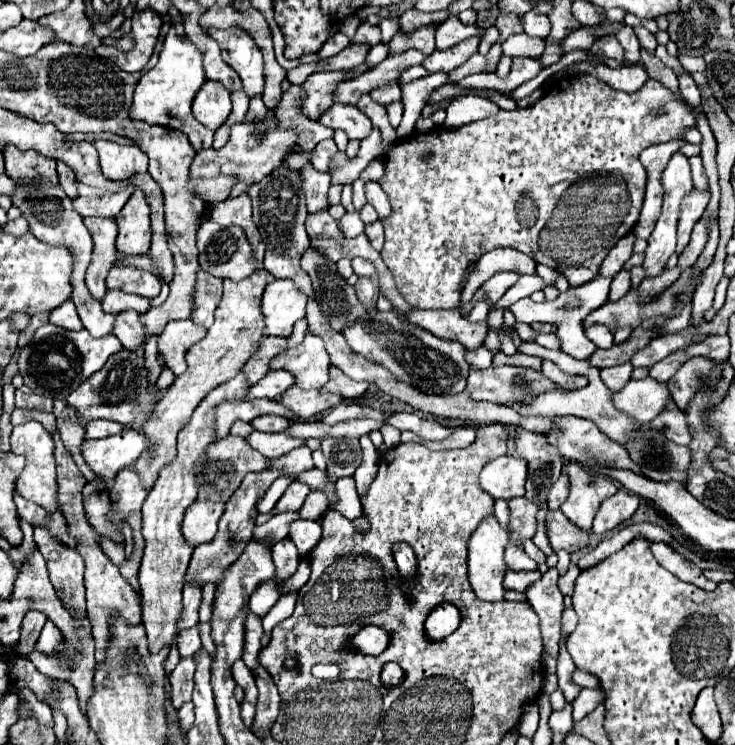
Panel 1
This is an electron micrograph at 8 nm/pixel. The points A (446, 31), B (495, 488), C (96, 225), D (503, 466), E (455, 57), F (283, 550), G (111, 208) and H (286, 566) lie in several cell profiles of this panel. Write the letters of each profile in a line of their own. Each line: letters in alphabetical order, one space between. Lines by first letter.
A
B D
C
E
F H
G

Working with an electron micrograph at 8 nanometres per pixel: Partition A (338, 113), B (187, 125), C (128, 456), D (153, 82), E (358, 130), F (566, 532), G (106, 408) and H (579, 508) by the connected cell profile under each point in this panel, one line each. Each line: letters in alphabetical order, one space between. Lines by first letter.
A E
B D
C
F
G
H

